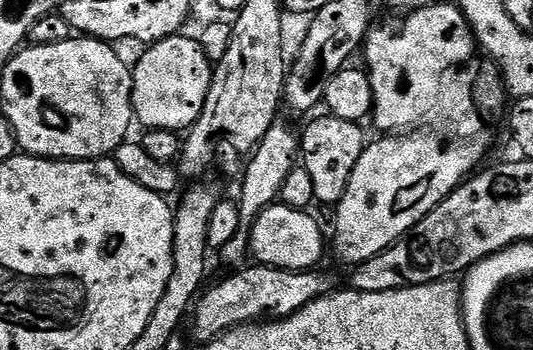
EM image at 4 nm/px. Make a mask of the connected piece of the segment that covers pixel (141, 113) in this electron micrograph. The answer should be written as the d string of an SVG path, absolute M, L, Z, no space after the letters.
M187 33L171 35L162 39L160 43L150 44L147 51L139 59L139 64L134 64L133 78L131 81L131 109L136 120L144 124L144 128L152 131L186 132L195 122L203 108L205 97L209 93L209 85L213 74L213 64L205 57L198 38L187 36Z

